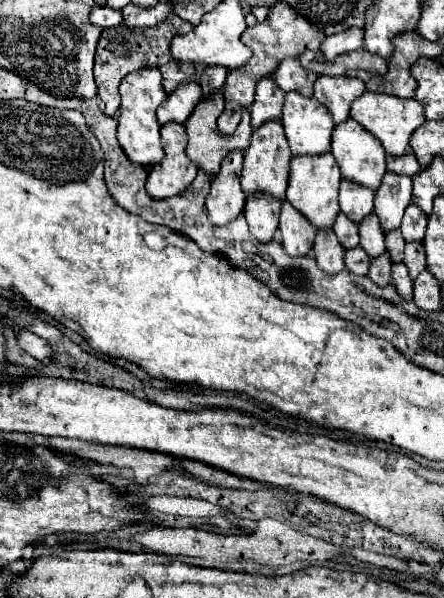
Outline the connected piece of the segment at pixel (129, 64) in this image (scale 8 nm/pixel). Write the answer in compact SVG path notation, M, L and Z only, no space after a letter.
M169 16L171 22L159 22L155 26L149 26L149 28L129 28L127 24L119 24L119 26L113 26L113 28L105 28L101 32L101 38L97 42L97 52L95 52L95 82L97 82L97 96L103 100L105 104L105 112L109 116L115 116L117 108L119 108L119 84L121 80L133 72L133 70L139 70L139 68L159 68L161 74L163 74L163 88L167 94L171 94L181 82L185 80L197 80L197 72L195 72L195 66L191 62L181 62L177 58L173 58L169 46L171 46L171 40L177 36L177 34L185 34L189 32L193 26L181 18L173 18Z

